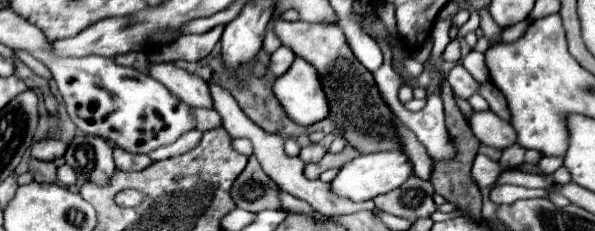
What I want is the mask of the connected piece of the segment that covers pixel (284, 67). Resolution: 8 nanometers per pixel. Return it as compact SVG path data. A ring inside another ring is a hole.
M280 47L278 51L274 51L272 53L272 59L270 59L270 71L274 73L274 75L284 75L288 69L290 69L290 65L292 65L292 61L296 59L296 55L292 53L292 49L288 49L288 47Z

